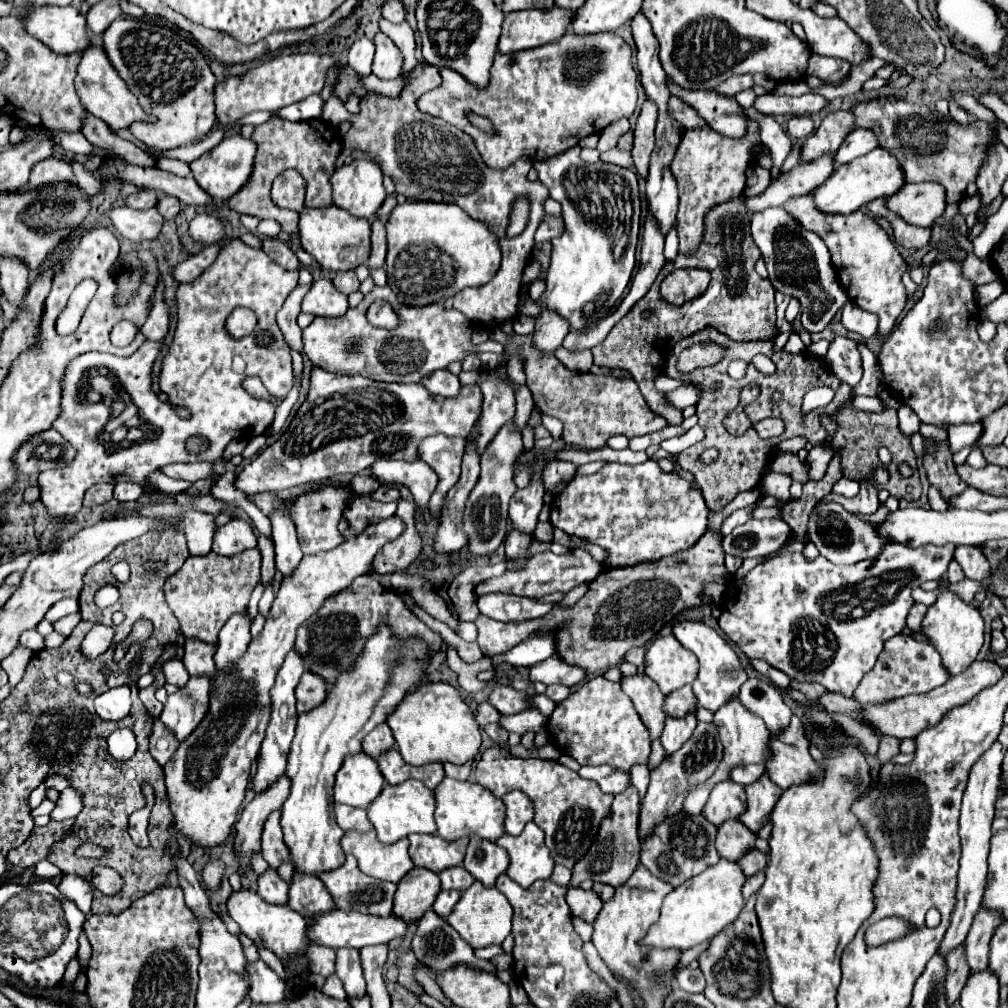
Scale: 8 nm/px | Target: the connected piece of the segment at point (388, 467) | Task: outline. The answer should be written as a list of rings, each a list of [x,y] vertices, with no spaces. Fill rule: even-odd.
[[[377,460],[371,471],[384,482],[404,484],[412,490],[416,502],[416,532],[424,536],[426,522],[424,522],[424,508],[428,506],[428,498],[436,488],[436,474],[424,462],[406,462],[404,460]]]

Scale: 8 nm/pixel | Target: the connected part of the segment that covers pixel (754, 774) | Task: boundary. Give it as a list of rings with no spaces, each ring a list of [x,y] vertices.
[[[748,764],[748,766],[736,766],[730,774],[730,780],[742,784],[742,786],[748,786],[748,784],[754,784],[762,774],[766,772],[764,764]]]

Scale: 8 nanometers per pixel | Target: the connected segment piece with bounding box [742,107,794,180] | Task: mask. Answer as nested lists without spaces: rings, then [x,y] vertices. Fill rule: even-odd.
[[[742,107],[742,111],[746,116],[756,116],[756,120],[760,120],[760,136],[764,140],[764,146],[770,150],[770,156],[774,160],[774,168],[772,168],[772,180],[778,178],[778,170],[782,166],[782,162],[786,160],[786,156],[790,154],[790,150],[794,148],[794,142],[792,138],[782,130],[782,126],[770,118],[770,116],[764,116],[760,112],[756,112],[756,109],[746,109]]]

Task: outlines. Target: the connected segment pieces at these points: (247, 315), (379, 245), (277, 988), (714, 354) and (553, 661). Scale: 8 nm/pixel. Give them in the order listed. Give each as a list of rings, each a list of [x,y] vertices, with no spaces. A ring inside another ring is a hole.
[[[245,307],[236,308],[226,321],[226,329],[235,339],[251,334],[256,325],[257,319],[255,313]]]
[[[378,216],[372,222],[372,254],[368,260],[370,268],[380,268],[384,266],[386,260],[386,230],[384,230],[386,218]]]
[[[262,960],[246,962],[246,964],[248,964],[246,972],[248,972],[248,980],[250,980],[252,1002],[274,1004],[276,1000],[284,998],[286,982],[272,968],[268,968]]]
[[[693,344],[679,355],[676,367],[681,373],[688,373],[696,368],[716,364],[722,360],[724,352],[724,348],[714,344]]]
[[[550,656],[548,660],[534,664],[530,668],[530,680],[532,682],[542,682],[546,686],[550,684],[566,684],[566,686],[576,686],[584,680],[584,670],[582,668],[572,668],[570,664],[564,664],[558,656]]]

